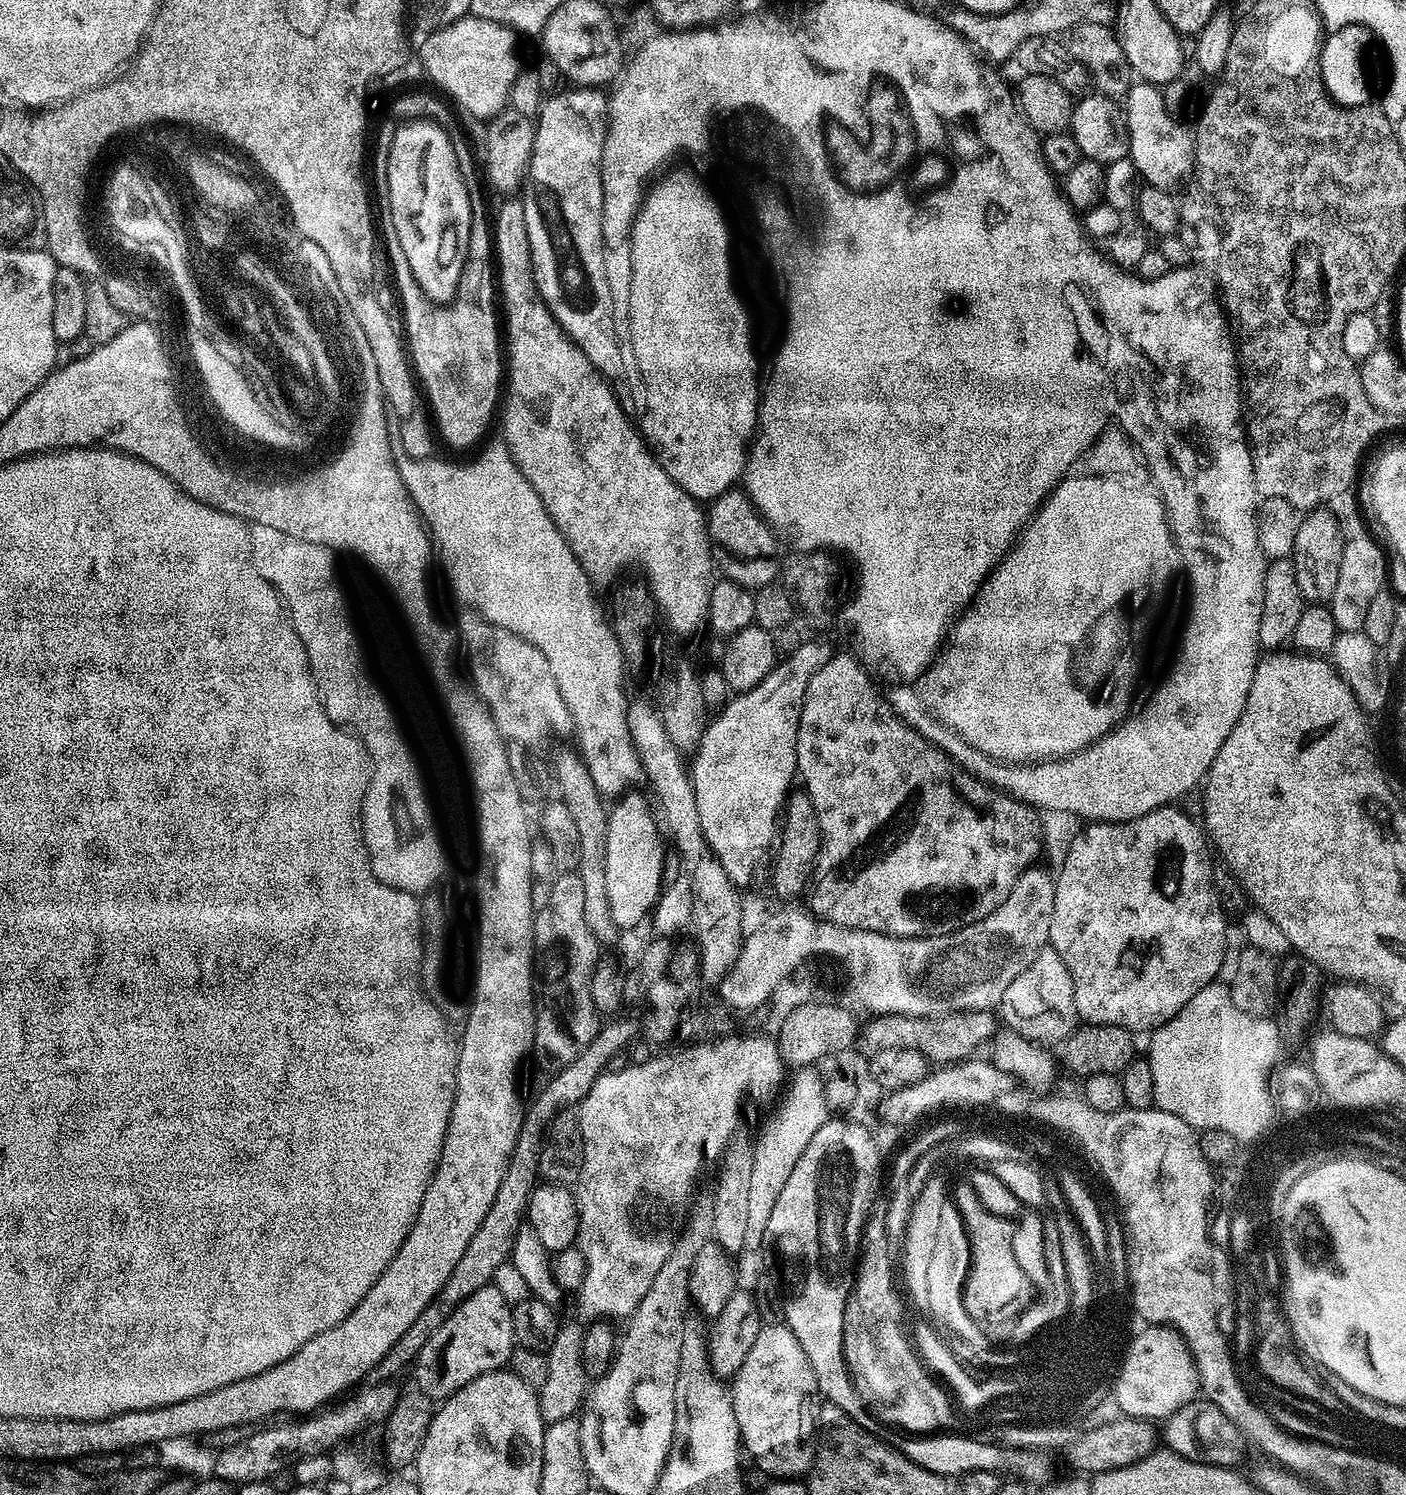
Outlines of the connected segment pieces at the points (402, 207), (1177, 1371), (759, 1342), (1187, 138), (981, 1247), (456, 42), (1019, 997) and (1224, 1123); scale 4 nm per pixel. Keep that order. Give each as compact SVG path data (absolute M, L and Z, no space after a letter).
M428 119L410 120L399 125L390 147L386 203L392 211L394 237L402 242L418 284L431 300L438 303L447 303L455 298L472 243L472 198L470 184L464 181L464 176L458 158L454 158L454 146L447 129Z
M1148 1332L1136 1343L1135 1355L1128 1358L1119 1389L1120 1411L1125 1417L1153 1422L1163 1421L1197 1399L1200 1376L1186 1341L1178 1340L1171 1332Z
M764 1324L760 1329L758 1338L754 1338L754 1346L750 1346L750 1354L746 1354L746 1362L736 1371L730 1380L730 1391L732 1393L732 1405L734 1406L734 1418L738 1418L738 1430L740 1431L740 1442L745 1453L752 1455L752 1460L768 1475L768 1478L800 1478L812 1468L812 1458L816 1455L814 1443L818 1435L818 1401L821 1399L818 1390L818 1382L814 1378L814 1369L810 1366L810 1358L806 1358L806 1350L798 1343L798 1338L788 1329L787 1324Z
M1147 82L1133 83L1122 104L1124 118L1128 122L1128 156L1134 162L1139 179L1154 188L1168 188L1168 180L1184 180L1191 177L1196 163L1196 142L1191 131L1188 132L1176 121L1177 117L1166 110L1163 91L1157 85Z
M968 1187L958 1189L958 1210L963 1211L961 1218L968 1235L968 1277L964 1279L964 1309L970 1314L970 1318L981 1326L1004 1323L1007 1325L1034 1303L1032 1284L1014 1258L1013 1237L1016 1225L1011 1219L990 1213L984 1206L980 1208L980 1204L970 1196Z
M469 14L452 25L425 35L422 40L424 45L420 48L420 60L429 78L441 88L441 93L449 92L470 115L491 118L509 107L511 88L522 71L520 60L516 57L516 39L517 33L512 28Z
M1052 947L1043 948L1038 958L1034 958L1034 962L1030 962L1030 966L1026 966L1026 970L1022 970L1022 974L1018 974L1010 986L1006 986L1006 994L1002 994L998 1012L1002 1020L1004 1015L1003 1023L1007 1027L1035 1045L1059 1045L1078 1027L1070 970L1066 970L1066 962L1058 958Z
M1213 982L1198 990L1198 994L1194 994L1194 998L1190 998L1170 1022L1147 1037L1146 1059L1150 1074L1154 1074L1155 1107L1182 1118L1182 1122L1197 1130L1209 1128L1224 1130L1231 1136L1251 1137L1252 1132L1268 1120L1269 1090L1264 1092L1264 1068L1281 1059L1282 1032L1271 1019L1242 1014L1230 998L1228 984L1220 983Z

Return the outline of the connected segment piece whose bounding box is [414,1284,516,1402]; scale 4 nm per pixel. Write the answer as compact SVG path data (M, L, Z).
M488 1284L482 1290L474 1290L442 1327L422 1346L414 1365L415 1387L425 1392L434 1402L443 1402L453 1396L462 1386L474 1382L487 1372L499 1372L512 1357L516 1335L512 1325L513 1305L498 1294L494 1285Z

